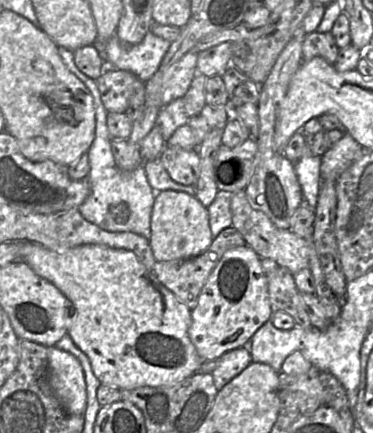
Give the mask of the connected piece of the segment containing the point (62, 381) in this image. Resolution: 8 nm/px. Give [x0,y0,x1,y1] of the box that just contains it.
[48,348,87,415]

